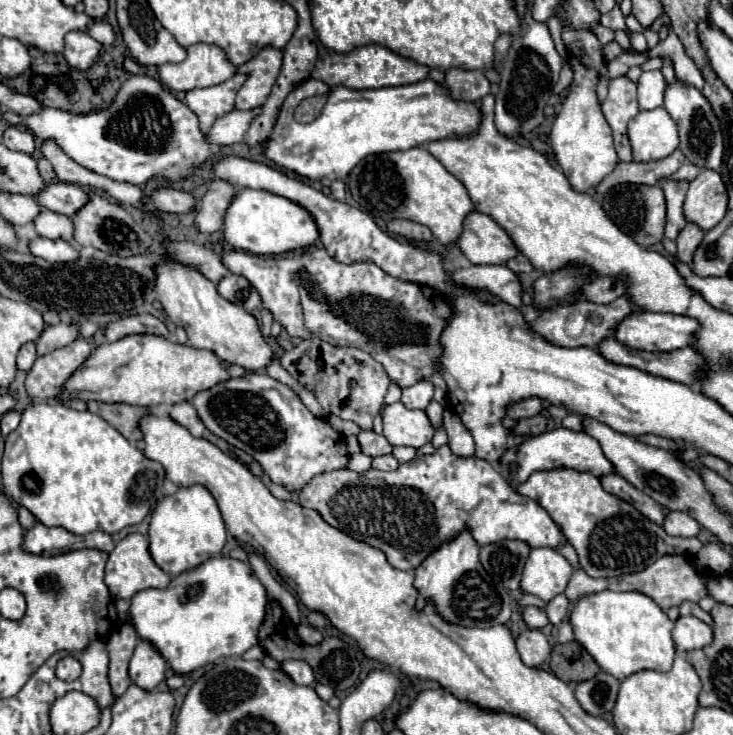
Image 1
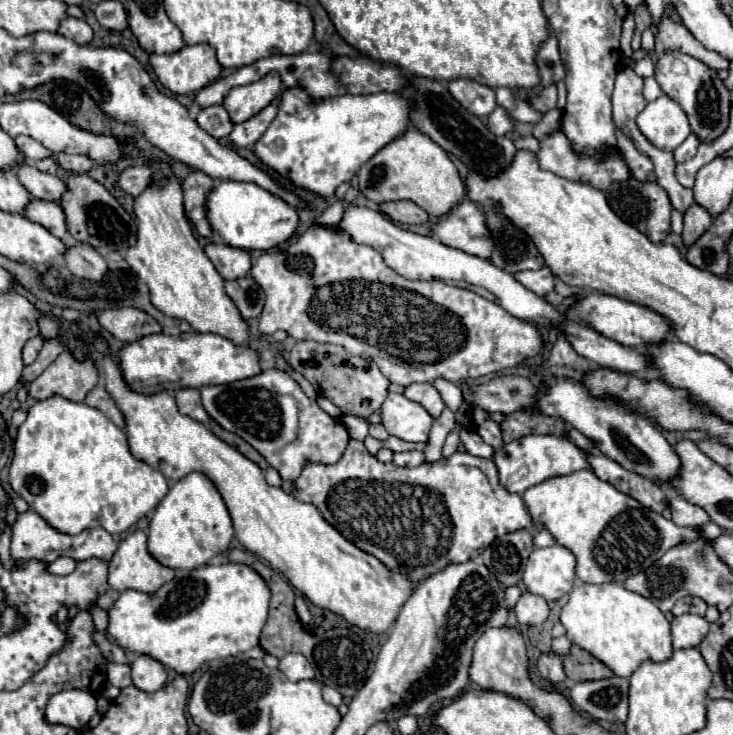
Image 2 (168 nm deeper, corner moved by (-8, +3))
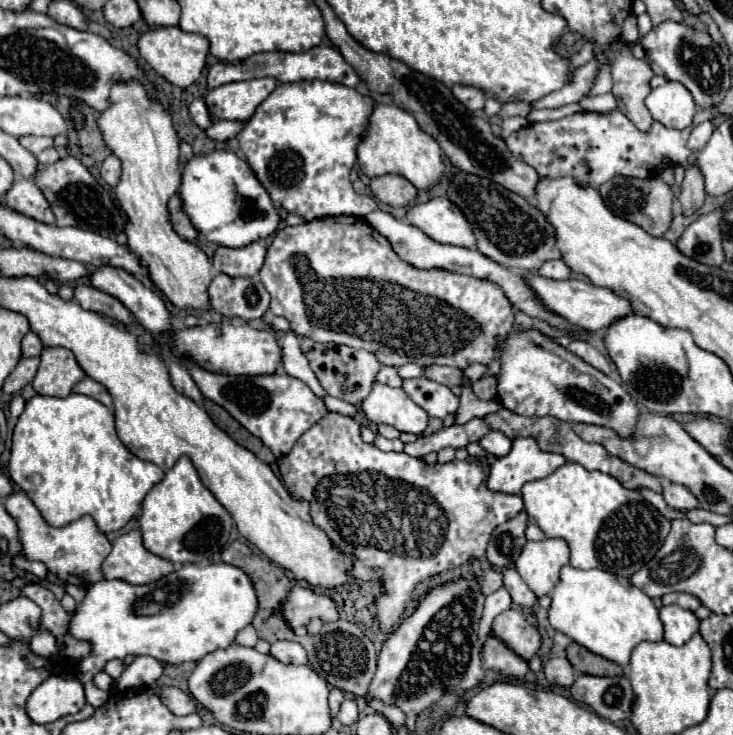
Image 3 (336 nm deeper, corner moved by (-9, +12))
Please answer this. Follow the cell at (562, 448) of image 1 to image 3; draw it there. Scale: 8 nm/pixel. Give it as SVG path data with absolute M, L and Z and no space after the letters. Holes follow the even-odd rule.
M533 436L515 438L509 454L493 458L487 486L491 490L517 494L525 482L541 480L567 462L563 454L545 452Z

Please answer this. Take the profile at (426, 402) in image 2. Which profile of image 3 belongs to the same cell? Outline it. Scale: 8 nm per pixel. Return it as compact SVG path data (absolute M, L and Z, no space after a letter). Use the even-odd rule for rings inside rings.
M429 378L405 380L403 390L419 404L429 416L445 418L459 408L459 398L447 386L441 386Z

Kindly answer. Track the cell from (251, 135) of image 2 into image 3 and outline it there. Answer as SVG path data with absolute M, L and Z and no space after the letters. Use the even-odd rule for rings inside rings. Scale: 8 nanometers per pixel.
M215 120L211 128L207 128L207 134L213 140L231 140L243 130L243 126L245 122L239 120Z

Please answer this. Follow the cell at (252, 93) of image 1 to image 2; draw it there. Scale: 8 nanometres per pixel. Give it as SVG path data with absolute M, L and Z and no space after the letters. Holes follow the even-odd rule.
M268 73L256 83L232 89L226 95L224 109L228 111L228 117L232 123L242 123L256 113L260 113L264 107L268 107L282 91L282 79L278 73Z

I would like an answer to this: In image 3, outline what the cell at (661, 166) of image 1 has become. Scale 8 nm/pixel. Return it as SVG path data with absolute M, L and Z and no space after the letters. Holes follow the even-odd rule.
M707 120L707 122L701 122L697 124L693 130L691 130L691 136L687 140L687 148L689 150L701 150L707 140L711 138L711 132L713 132L713 124Z

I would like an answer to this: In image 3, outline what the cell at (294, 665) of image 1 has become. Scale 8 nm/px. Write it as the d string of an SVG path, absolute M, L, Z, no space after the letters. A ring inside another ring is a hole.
M279 640L271 644L271 656L285 664L307 664L307 652L299 642Z

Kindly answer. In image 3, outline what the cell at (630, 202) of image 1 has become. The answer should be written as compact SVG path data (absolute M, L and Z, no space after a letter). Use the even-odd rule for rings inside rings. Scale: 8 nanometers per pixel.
M615 176L609 182L605 182L599 188L605 204L621 218L631 220L639 224L645 232L651 236L663 236L669 226L671 226L671 204L673 204L673 192L659 176L655 178L625 178L625 176Z

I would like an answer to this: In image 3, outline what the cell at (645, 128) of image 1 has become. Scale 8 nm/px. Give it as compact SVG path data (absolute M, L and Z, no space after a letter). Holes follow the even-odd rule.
M667 82L651 90L649 96L645 98L645 106L651 112L653 120L675 130L689 128L697 112L693 96L679 82Z

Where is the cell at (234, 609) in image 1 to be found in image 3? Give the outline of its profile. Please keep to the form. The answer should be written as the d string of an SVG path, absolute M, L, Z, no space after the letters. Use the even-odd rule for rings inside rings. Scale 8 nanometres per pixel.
M185 564L153 584L133 586L123 580L101 580L87 588L85 600L71 618L69 632L91 642L91 656L77 664L79 680L85 684L87 702L99 708L107 702L91 678L111 658L149 654L165 664L183 664L227 648L239 630L249 626L257 614L259 598L251 578L233 564Z

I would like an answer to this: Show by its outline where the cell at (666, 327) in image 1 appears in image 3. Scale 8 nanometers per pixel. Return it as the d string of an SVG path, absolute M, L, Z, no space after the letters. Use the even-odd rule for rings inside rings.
M527 274L527 282L529 286L537 292L537 296L541 298L541 302L561 314L565 320L569 320L573 326L579 326L583 330L589 330L589 332L599 332L599 330L607 330L615 320L621 320L629 314L633 314L633 306L627 298L615 294L613 290L609 288L599 288L599 286L593 286L591 282L587 280L577 280L577 278L569 278L569 280L543 280L543 276L539 274Z

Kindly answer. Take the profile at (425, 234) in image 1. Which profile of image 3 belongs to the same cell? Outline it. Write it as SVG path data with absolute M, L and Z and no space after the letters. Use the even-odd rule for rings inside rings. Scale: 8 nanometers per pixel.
M379 176L369 186L375 198L389 206L407 206L417 196L417 188L401 176Z

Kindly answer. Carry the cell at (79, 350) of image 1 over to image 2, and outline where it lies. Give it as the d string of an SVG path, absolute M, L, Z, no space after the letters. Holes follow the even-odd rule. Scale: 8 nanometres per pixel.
M62 351L46 371L34 379L28 393L34 399L60 395L70 401L84 401L86 393L100 383L100 373L92 361L76 361L70 351Z

